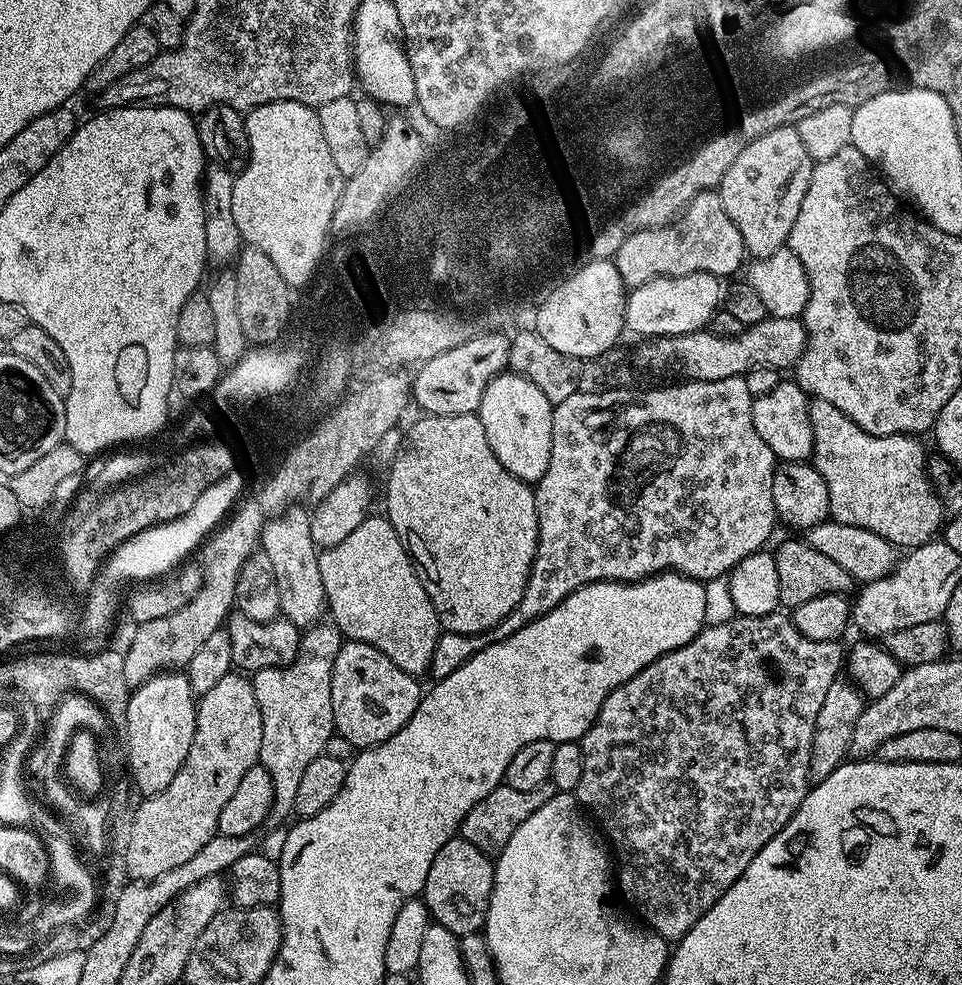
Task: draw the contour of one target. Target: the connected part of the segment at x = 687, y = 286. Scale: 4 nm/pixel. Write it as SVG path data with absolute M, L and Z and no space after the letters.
M696 271L690 275L659 276L650 282L637 284L627 293L624 307L625 327L648 338L661 336L681 336L686 333L703 331L716 308L722 302L724 288L721 279L706 271Z

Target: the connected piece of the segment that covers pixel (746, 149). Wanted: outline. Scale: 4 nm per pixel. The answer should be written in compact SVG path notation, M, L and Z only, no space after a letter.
M795 127L769 128L759 134L761 136L756 136L753 140L751 137L736 153L718 185L722 206L726 206L730 222L738 226L745 253L752 258L769 256L774 250L787 245L790 230L794 230L794 218L798 218L798 210L802 210L802 198L806 198L806 190L810 186L810 174L814 163L806 154L802 138L798 138Z

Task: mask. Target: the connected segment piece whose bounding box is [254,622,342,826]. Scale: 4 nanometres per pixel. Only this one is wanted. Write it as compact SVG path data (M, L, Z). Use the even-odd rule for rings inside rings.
M317 622L300 637L298 662L302 656L316 656L316 662L290 662L290 696L286 694L286 682L282 678L266 678L258 682L254 698L258 698L258 710L262 710L262 750L260 763L270 774L276 787L276 800L272 804L271 823L283 825L284 819L294 812L294 798L298 782L306 766L327 749L336 723L330 702L330 678L334 670L334 658L338 654L342 637L335 624Z

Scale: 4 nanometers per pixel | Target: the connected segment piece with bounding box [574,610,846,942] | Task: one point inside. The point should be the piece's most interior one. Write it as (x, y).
(693, 765)

